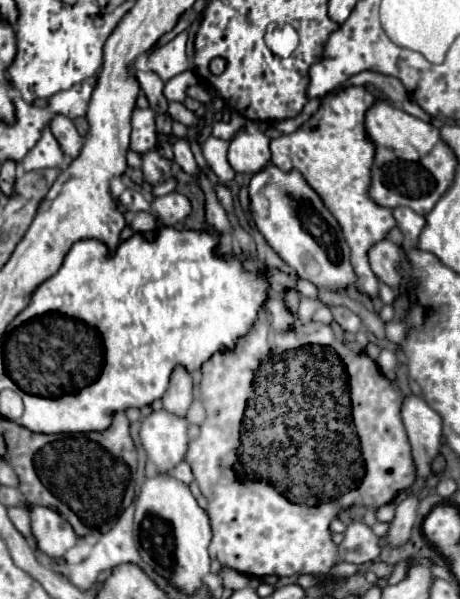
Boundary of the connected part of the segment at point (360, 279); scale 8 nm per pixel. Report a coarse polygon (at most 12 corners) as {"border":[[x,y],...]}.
{"border":[[365,87],[327,95],[271,161],[297,169],[341,223],[357,279],[373,309],[367,249],[395,227],[367,193],[375,147]]}

